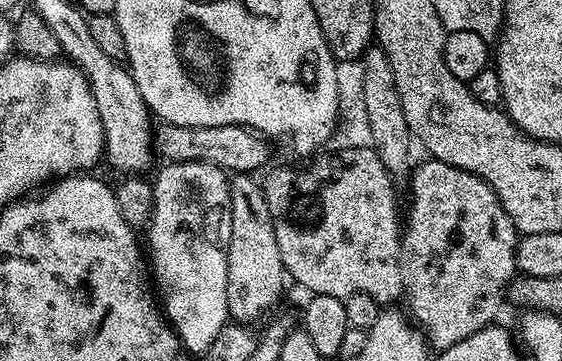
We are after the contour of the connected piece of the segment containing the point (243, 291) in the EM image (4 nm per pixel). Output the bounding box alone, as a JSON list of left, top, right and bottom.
[228,174,288,324]

